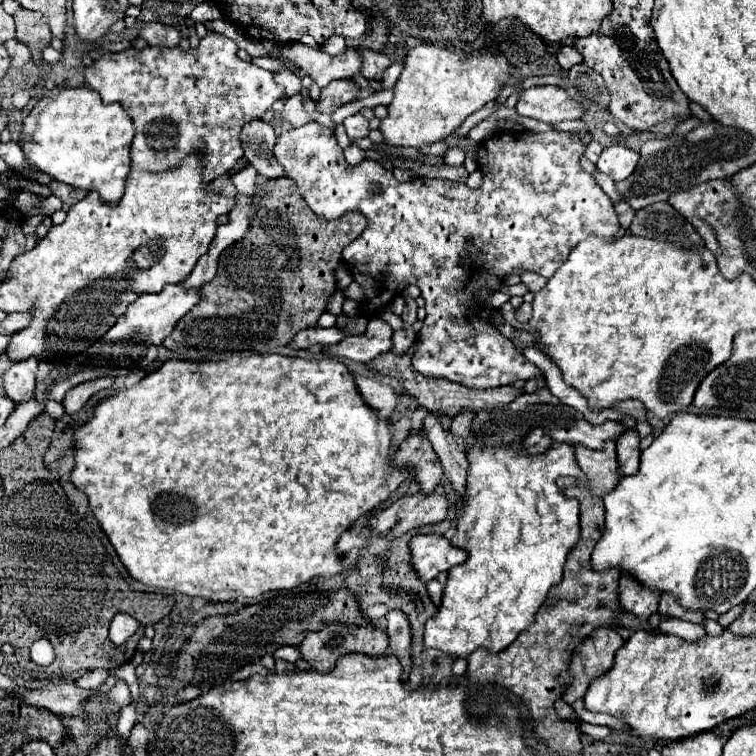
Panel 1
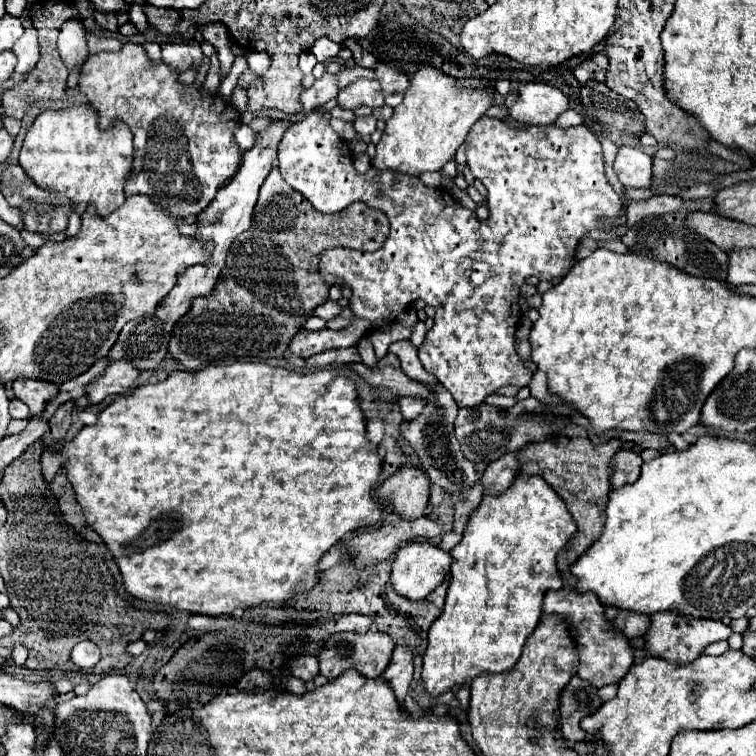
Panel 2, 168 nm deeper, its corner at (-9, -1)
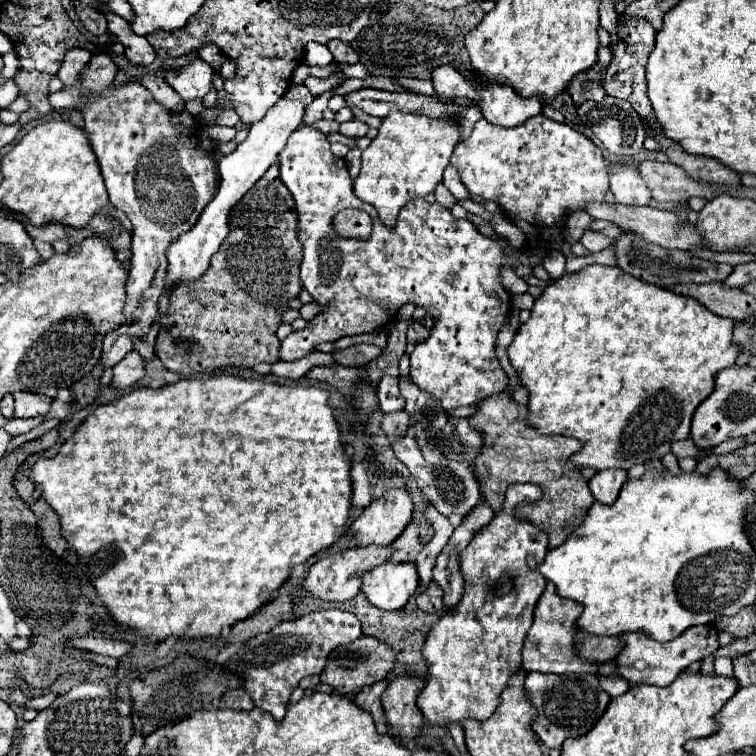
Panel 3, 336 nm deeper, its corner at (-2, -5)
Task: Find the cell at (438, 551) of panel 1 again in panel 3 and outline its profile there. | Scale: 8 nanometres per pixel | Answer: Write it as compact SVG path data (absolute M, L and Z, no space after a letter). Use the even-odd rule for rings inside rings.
M413 562L381 564L361 578L361 592L371 606L379 610L401 610L419 586L417 566Z

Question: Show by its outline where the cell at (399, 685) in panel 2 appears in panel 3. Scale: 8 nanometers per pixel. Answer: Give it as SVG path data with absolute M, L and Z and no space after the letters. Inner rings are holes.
M389 680L383 682L375 682L371 686L365 686L357 696L355 696L355 704L361 706L363 710L367 710L377 726L379 734L389 734L389 726L385 724L385 714L383 714L383 706L381 706L381 694L387 688Z

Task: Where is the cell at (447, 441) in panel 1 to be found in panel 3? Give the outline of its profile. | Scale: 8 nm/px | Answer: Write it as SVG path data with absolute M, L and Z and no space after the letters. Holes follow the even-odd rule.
M385 376L377 386L377 398L383 412L397 412L403 410L403 396L399 392L399 378Z

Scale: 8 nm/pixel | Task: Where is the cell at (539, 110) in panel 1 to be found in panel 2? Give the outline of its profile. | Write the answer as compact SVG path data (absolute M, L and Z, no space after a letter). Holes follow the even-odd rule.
M512 82L510 94L506 96L506 106L510 110L510 116L518 122L524 124L554 124L554 120L570 108L568 96L550 84L540 84L540 82Z

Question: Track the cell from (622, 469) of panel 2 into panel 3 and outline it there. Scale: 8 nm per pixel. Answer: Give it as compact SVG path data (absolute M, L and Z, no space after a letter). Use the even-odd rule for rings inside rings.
M603 470L603 472L597 472L589 480L589 488L591 488L591 494L597 502L615 504L625 480L627 480L625 470Z

